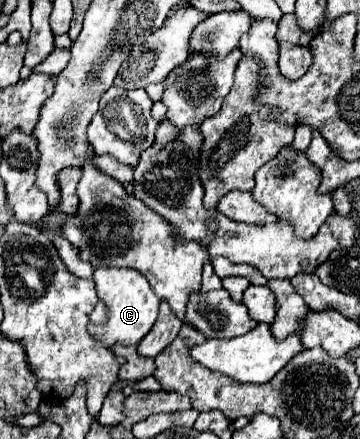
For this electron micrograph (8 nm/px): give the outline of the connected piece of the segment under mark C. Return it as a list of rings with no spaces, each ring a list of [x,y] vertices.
[[[98,267],[94,271],[96,281],[96,293],[98,299],[106,305],[106,323],[88,323],[88,333],[100,341],[106,349],[112,349],[114,345],[138,345],[142,337],[152,329],[158,317],[158,305],[160,299],[152,291],[150,283],[142,273],[136,273],[132,269],[114,269],[114,267]]]

